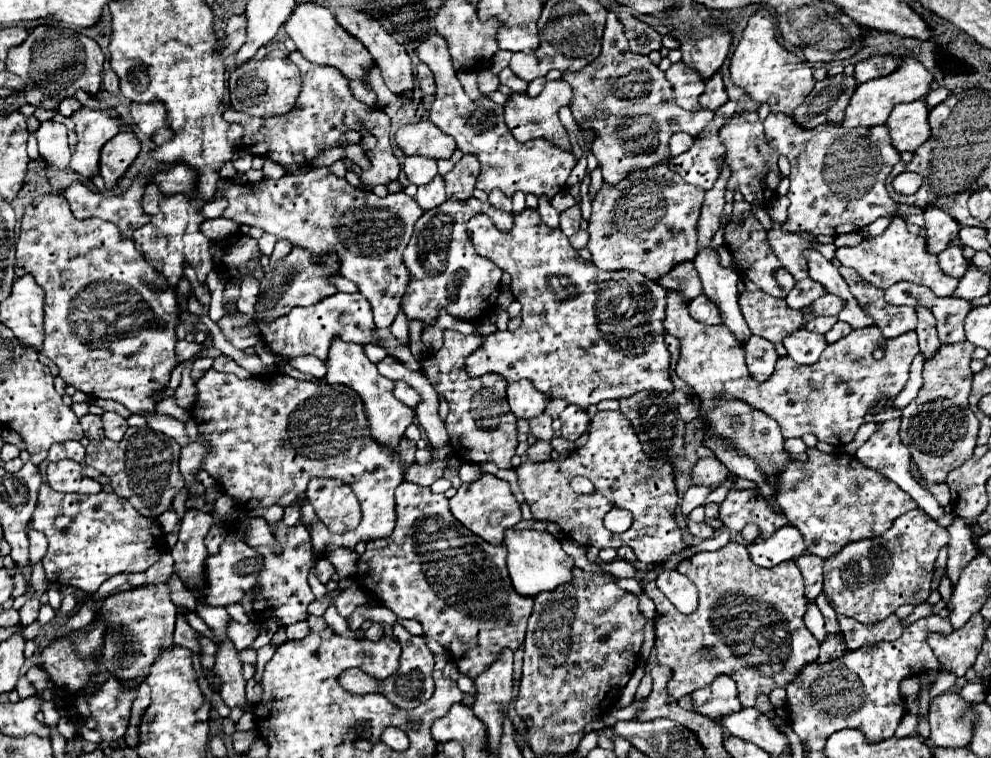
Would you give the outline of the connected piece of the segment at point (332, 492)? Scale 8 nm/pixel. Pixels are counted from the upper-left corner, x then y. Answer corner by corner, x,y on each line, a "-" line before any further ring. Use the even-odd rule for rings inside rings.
315,477
309,481
305,495
311,501
319,521
333,533
345,533
359,525
361,507
347,483
339,479

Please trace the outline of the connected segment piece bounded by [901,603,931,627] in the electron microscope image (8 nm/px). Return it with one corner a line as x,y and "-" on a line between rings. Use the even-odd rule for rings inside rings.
923,603
923,605
917,605
917,607
913,609
913,613
911,613
909,617
905,617
905,619
903,619
901,623
905,623
905,627
907,627
907,625
911,625
911,623
915,623
917,619
921,619
921,617
925,617
925,615
929,615
929,613
931,613
931,605
925,605
925,603

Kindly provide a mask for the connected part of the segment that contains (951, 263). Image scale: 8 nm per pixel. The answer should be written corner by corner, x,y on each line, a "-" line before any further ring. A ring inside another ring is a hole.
949,245
941,255
939,255
939,267
945,275
949,277
963,277
967,271
967,259
961,255
961,247

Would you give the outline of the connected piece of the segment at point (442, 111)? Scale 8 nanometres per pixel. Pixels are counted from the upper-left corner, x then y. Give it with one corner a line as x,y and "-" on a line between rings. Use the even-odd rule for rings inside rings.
431,35
419,45
417,53
419,59
433,71
437,83
437,93
429,119
457,141
461,153
475,155
479,159
481,175
477,179
477,189
485,193
501,189
507,197
513,197
517,191
521,191
525,195
533,193
535,197
545,195
547,199
553,199
565,189
567,177
575,167
575,157
571,151
561,151
559,147
553,147
545,141
519,143
505,125
503,105
497,105
487,97
485,101
473,101
471,97
467,97
461,81
457,79
447,43
445,39
441,39
441,35

